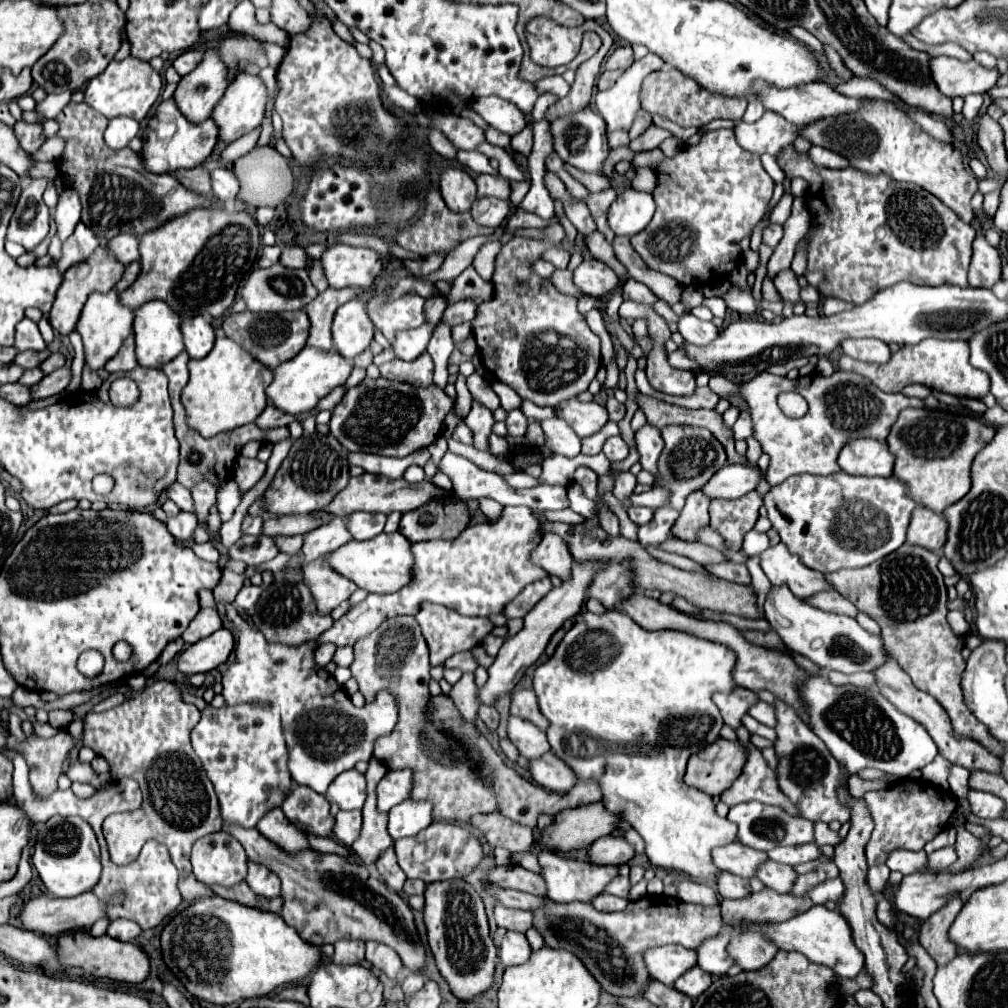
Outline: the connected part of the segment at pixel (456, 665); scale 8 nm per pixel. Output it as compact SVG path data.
M462 651L462 653L456 653L452 655L450 659L444 661L444 669L460 669L460 671L472 671L476 669L476 661L472 659L472 653L470 651Z

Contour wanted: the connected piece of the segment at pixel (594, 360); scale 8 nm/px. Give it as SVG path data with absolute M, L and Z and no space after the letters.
M524 237L510 239L496 257L496 271L492 277L494 297L478 307L478 317L472 321L472 333L478 343L478 355L486 369L502 383L512 387L522 399L536 405L558 407L562 401L576 397L586 391L596 371L602 365L600 339L590 331L584 317L576 309L576 297L556 291L550 279L540 279L530 271L530 263L540 259L540 255L550 247L550 243L538 243Z

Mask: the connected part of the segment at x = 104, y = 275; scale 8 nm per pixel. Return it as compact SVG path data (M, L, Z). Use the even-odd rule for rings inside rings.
M98 247L96 253L92 253L82 265L74 265L70 267L66 273L64 273L64 281L56 293L56 301L52 305L52 311L50 311L50 325L62 333L62 335L68 335L70 331L76 329L76 321L80 319L80 313L82 313L82 307L88 299L90 293L94 291L100 291L100 293L106 293L110 291L122 277L126 265L122 265L120 261L114 261L114 255L110 253L108 247Z

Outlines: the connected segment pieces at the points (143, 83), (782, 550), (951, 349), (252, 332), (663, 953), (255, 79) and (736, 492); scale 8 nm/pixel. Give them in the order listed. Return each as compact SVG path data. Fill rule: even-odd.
M128 57L124 61L110 61L110 65L106 67L104 73L100 73L92 81L88 81L88 85L84 89L84 101L92 109L102 113L106 119L124 115L124 117L142 121L148 115L148 111L152 109L152 105L156 103L156 99L160 97L162 89L164 89L162 77L160 77L160 73L156 73L150 67L150 63Z
M782 543L760 553L760 565L772 585L786 585L800 599L830 589L822 573L802 565L800 557L790 553Z
M926 339L920 341L920 345L904 345L896 353L892 353L890 361L886 365L870 365L866 361L854 361L852 357L846 357L846 353L838 359L838 369L842 371L854 371L862 377L868 377L878 389L886 393L898 393L906 385L920 383L934 391L942 391L948 395L958 397L974 397L982 399L990 389L990 379L984 371L974 369L968 361L970 347L966 341L938 341L938 339Z
M302 309L296 313L282 313L282 315L242 311L242 313L228 313L222 329L230 339L240 343L250 353L254 353L254 357L260 363L264 363L270 369L276 369L278 363L292 359L294 355L298 355L304 349L310 321L306 317L306 311L302 311ZM272 331L278 331L278 333L272 333Z
M682 945L652 947L644 953L644 963L652 979L672 985L684 971L696 965L696 953Z
M236 73L234 81L228 85L222 101L216 105L216 109L212 113L212 119L218 123L218 129L220 129L220 141L232 143L238 137L260 127L260 123L264 119L266 103L268 103L268 89L266 89L264 81L258 75Z
M726 465L702 487L702 491L710 499L738 499L754 491L760 479L766 479L766 473L760 471L758 467Z

